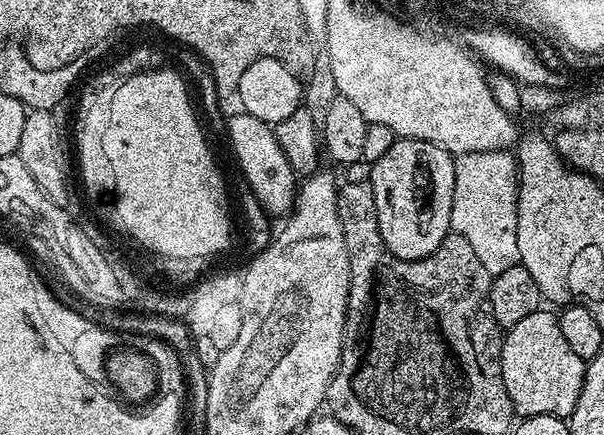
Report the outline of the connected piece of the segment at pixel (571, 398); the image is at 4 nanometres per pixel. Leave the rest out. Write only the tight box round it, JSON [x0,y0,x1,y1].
[501,308,587,419]

